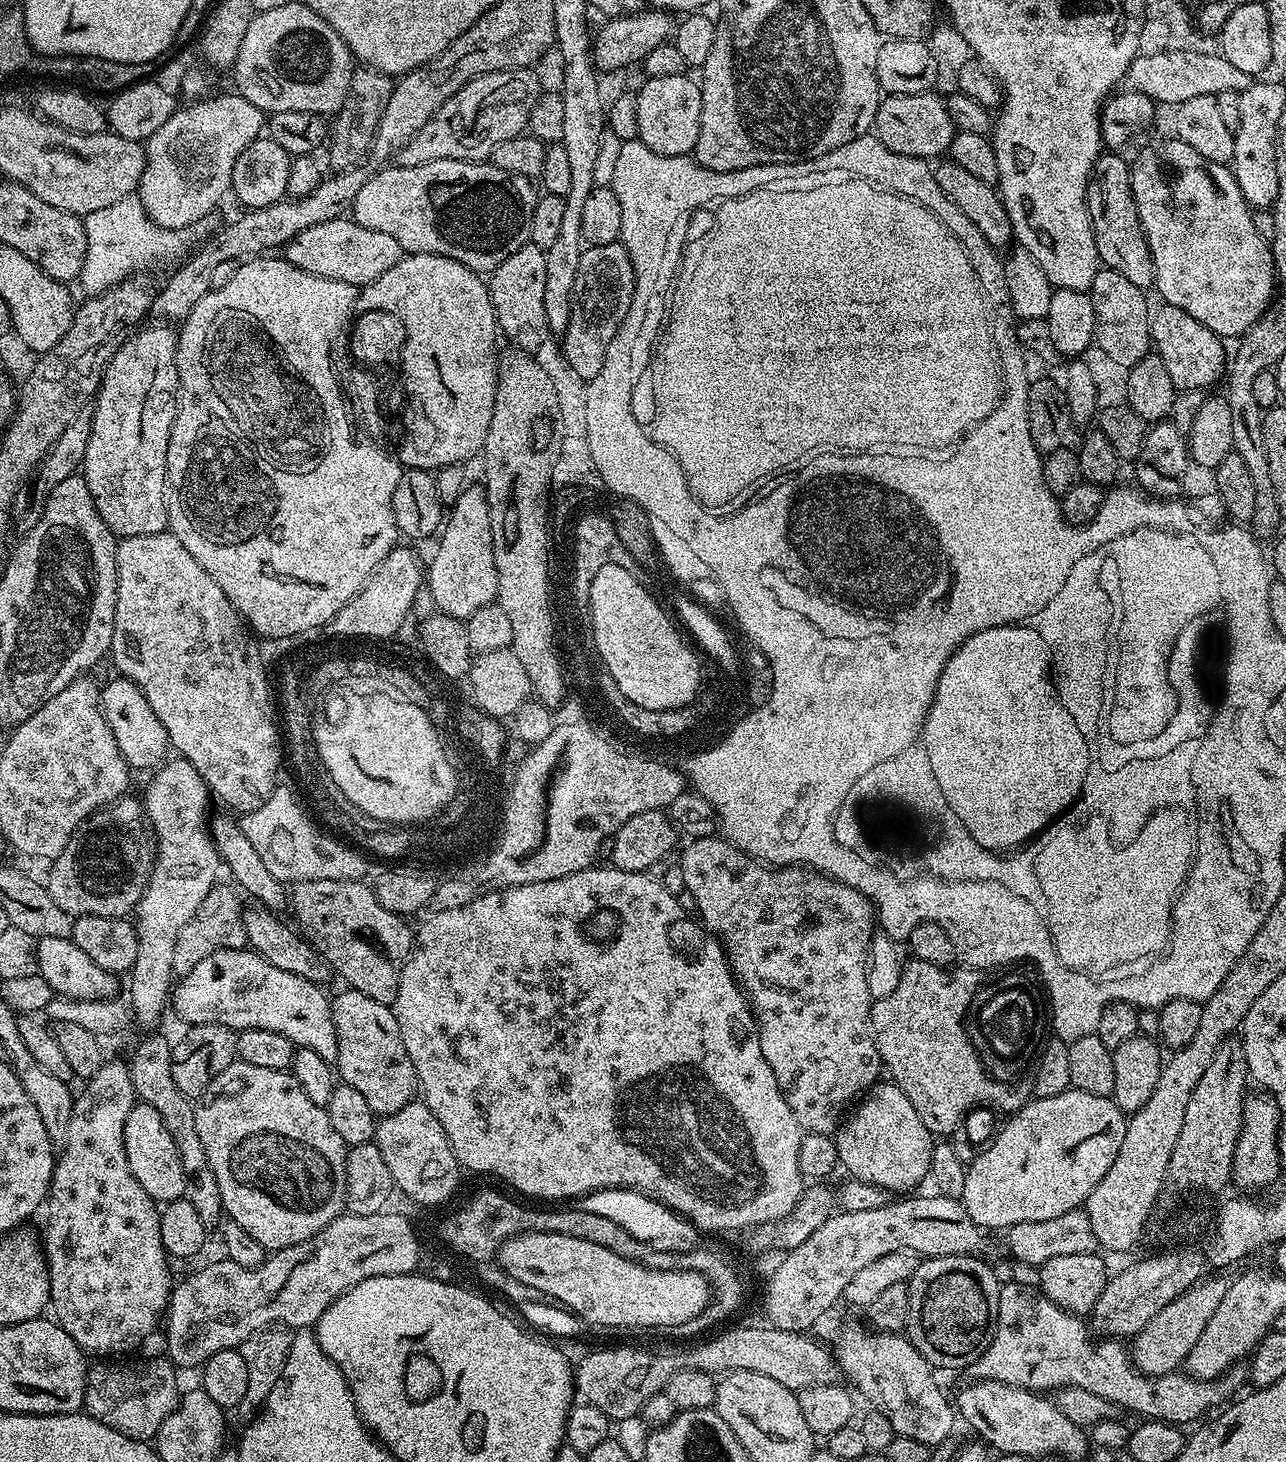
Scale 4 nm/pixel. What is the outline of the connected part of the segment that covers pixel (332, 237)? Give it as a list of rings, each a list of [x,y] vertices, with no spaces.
[[[351,218],[310,226],[310,230],[302,230],[302,234],[295,236],[282,252],[283,259],[306,269],[310,274],[357,286],[374,282],[374,278],[382,278],[390,266],[399,262],[401,255],[398,241],[390,234],[382,234],[382,230],[370,230]]]

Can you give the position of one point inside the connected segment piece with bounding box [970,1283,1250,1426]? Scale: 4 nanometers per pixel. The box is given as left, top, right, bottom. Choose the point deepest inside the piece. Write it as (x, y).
(1037, 1345)

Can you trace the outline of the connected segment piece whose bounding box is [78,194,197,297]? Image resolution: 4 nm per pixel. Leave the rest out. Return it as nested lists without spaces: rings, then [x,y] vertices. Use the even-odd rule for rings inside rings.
[[[136,194],[114,202],[114,206],[94,210],[94,214],[83,217],[83,221],[86,230],[86,262],[82,262],[78,284],[88,291],[89,297],[110,291],[114,285],[143,273],[140,271],[151,264],[164,264],[167,260],[176,259],[179,261],[187,257],[197,243],[195,227],[158,226],[145,214],[139,195]]]

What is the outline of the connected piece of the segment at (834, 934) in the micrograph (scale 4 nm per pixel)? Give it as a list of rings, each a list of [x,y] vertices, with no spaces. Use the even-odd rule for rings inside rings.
[[[719,835],[691,841],[687,846],[689,848],[681,854],[678,860],[684,879],[684,892],[692,895],[692,900],[696,903],[697,910],[700,911],[701,918],[699,919],[703,927],[724,945],[728,967],[732,969],[732,975],[736,977],[736,982],[740,985],[756,1017],[762,1054],[766,1062],[770,1062],[770,1070],[774,1070],[774,1078],[778,1078],[778,1086],[786,1098],[786,1106],[794,1110],[794,1118],[800,1123],[805,1133],[817,1132],[823,1136],[835,1133],[842,1123],[842,1117],[845,1115],[844,1107],[847,1106],[848,1100],[855,1101],[861,1094],[867,1093],[882,1076],[880,1055],[876,1049],[876,1041],[872,1038],[870,1027],[870,1013],[874,999],[867,990],[868,948],[878,928],[876,909],[873,908],[871,900],[868,900],[857,888],[846,886],[807,866],[769,866],[747,856],[745,852],[741,852],[729,840]]]

